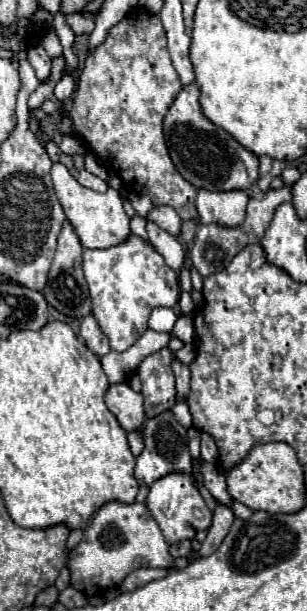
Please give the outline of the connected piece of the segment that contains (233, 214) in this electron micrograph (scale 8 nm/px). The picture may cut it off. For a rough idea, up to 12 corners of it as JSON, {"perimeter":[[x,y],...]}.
{"perimeter":[[199,190],[201,224],[239,226],[249,196],[243,190]]}

